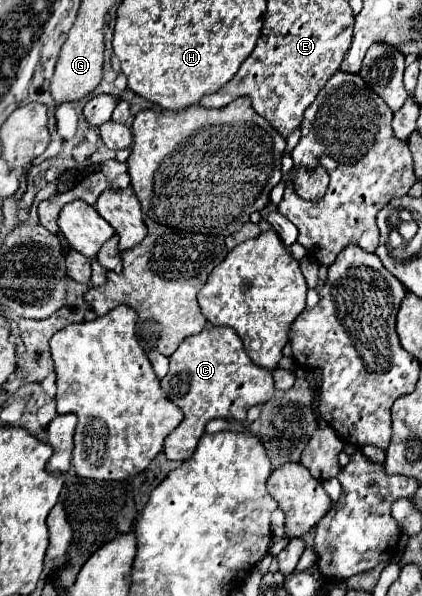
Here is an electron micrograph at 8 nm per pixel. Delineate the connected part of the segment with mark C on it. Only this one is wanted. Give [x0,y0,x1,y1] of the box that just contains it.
[161,327,275,461]

